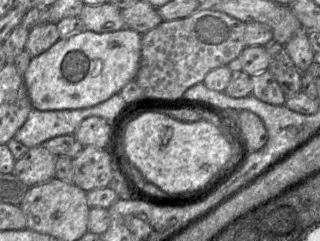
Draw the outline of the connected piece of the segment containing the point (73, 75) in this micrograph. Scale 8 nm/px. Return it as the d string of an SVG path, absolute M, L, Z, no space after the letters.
M123 28L107 33L86 30L72 37L60 38L47 51L34 57L24 73L23 78L33 109L54 111L89 108L120 93L128 82L136 79L141 61L141 36L135 30Z

